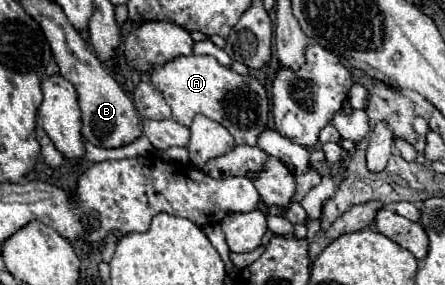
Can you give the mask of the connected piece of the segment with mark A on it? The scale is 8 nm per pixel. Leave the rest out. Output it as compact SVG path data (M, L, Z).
M177 56L165 64L155 64L151 84L159 90L173 110L175 122L189 126L197 114L223 124L235 138L235 144L257 144L257 136L267 128L269 100L265 88L251 76L239 76L221 66L213 56Z

